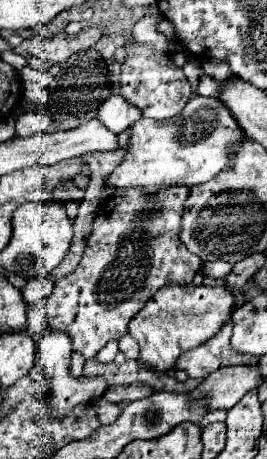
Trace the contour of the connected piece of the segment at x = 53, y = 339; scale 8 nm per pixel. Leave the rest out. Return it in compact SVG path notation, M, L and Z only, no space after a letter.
M46 330L44 338L38 344L38 350L40 350L40 358L44 362L44 374L46 374L46 378L44 378L42 390L44 390L44 400L46 400L50 418L60 420L66 414L70 414L78 404L86 404L86 402L90 402L90 400L94 400L94 398L98 398L98 396L102 396L106 392L106 382L104 380L100 380L100 378L84 378L84 380L78 380L78 378L74 378L70 374L72 342L70 342L68 334Z

